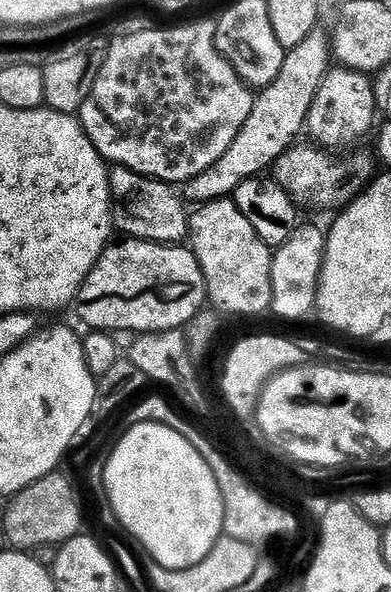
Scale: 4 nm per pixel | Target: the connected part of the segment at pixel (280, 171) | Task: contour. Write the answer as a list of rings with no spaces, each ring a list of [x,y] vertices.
[[[294,145],[284,151],[277,158],[271,175],[277,184],[289,194],[290,199],[298,208],[306,207],[309,211],[333,211],[340,213],[369,186],[371,174],[365,163],[344,163],[333,155],[328,155],[328,150],[320,146],[301,147]]]

